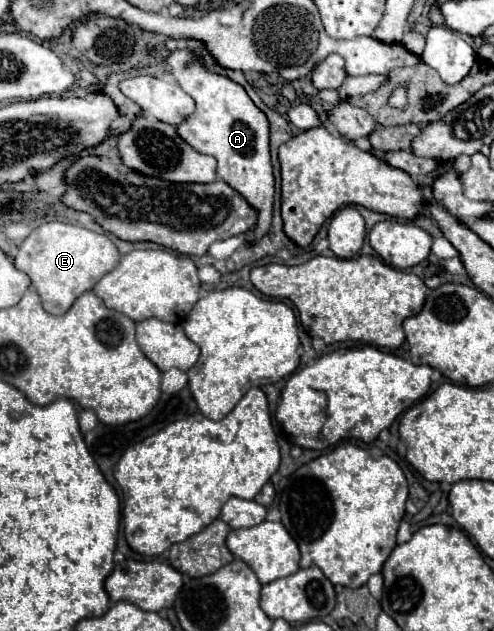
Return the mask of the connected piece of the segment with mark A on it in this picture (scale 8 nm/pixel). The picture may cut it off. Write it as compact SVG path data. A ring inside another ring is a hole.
M172 51L166 57L170 73L176 77L178 85L194 99L196 111L180 123L178 135L194 147L198 153L212 155L218 161L216 177L228 183L234 191L244 195L248 205L258 211L258 221L254 239L262 239L272 223L272 203L274 203L274 175L268 149L268 119L266 115L250 101L246 91L230 81L228 77L206 71L200 63L194 61L190 51Z

